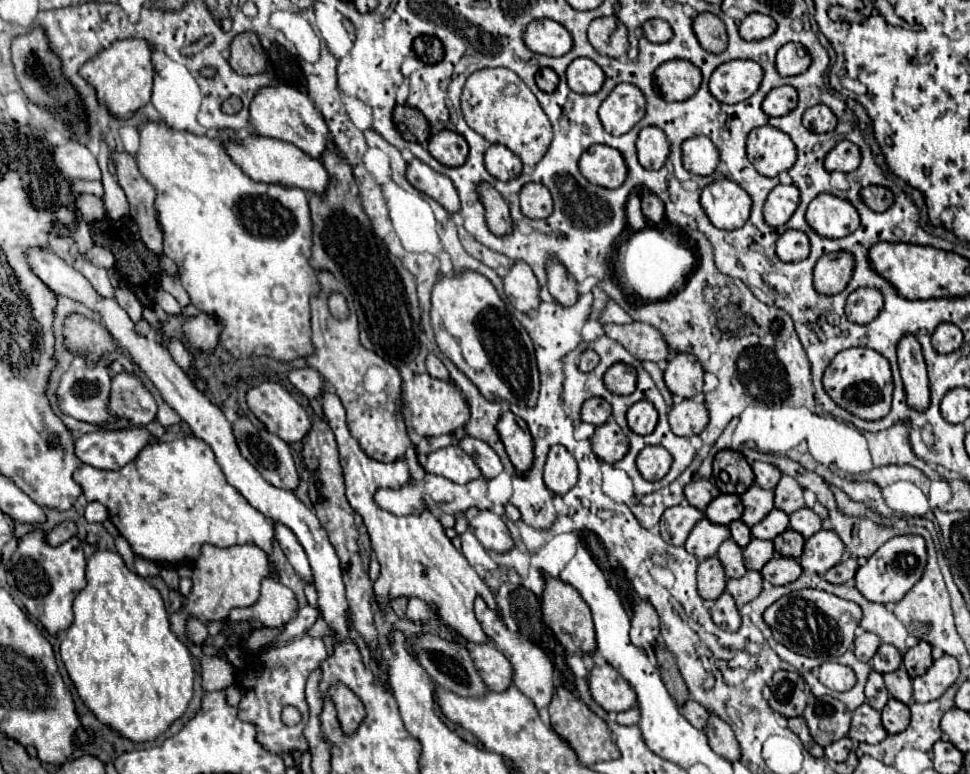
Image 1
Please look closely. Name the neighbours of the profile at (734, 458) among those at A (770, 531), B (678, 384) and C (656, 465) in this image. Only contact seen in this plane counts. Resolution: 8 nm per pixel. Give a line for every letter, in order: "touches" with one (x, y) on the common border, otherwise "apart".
A: apart
B: apart
C: apart

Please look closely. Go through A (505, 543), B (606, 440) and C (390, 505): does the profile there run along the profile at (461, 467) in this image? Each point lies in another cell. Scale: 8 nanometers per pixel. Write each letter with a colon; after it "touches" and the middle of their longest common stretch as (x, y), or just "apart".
A: apart
B: apart
C: touches (453, 480)

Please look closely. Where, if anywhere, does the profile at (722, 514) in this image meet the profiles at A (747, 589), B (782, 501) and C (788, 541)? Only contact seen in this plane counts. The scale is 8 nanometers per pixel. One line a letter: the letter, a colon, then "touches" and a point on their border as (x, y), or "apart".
A: apart
B: apart
C: apart

